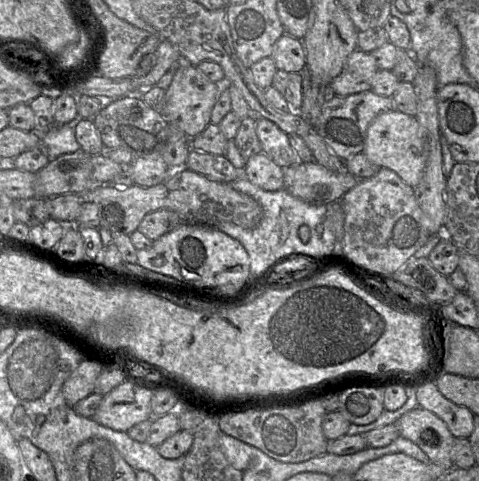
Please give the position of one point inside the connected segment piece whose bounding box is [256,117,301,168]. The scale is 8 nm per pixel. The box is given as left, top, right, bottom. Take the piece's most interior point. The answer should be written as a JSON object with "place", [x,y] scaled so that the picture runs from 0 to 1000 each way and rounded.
{"place":[574,299]}

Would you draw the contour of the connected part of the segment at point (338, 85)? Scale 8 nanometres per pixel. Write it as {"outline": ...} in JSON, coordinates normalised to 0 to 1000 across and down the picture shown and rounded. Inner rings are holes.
{"outline":[[[743,100],[727,116],[712,152],[691,168],[689,191],[695,198],[727,200],[775,187],[777,164],[789,146],[772,110]]]}

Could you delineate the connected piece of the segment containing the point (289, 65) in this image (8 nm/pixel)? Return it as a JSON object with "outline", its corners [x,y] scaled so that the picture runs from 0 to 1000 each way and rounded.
{"outline":[[[597,69],[587,73],[570,94],[566,121],[578,146],[626,152],[639,143],[633,85]]]}

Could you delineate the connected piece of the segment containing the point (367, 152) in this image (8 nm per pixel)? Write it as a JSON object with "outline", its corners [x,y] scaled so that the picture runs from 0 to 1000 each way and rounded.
{"outline":[[[825,227],[789,237],[766,266],[756,318],[787,347],[823,356],[860,391],[866,391],[881,370],[889,341],[887,293],[864,241]]]}

